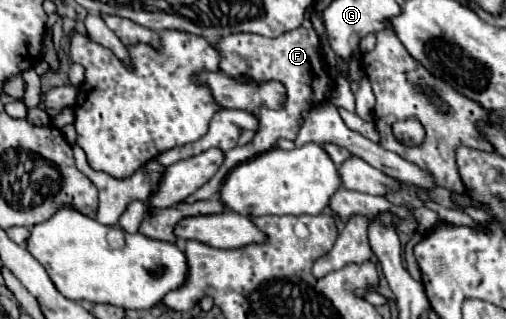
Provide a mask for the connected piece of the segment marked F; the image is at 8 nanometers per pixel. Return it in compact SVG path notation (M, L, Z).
M300 27L300 29L284 33L284 37L276 37L276 39L260 37L256 33L234 33L234 35L222 37L214 45L220 53L220 71L224 75L228 75L230 79L256 81L256 83L280 81L280 83L284 83L284 87L288 91L288 101L286 101L286 109L282 109L282 111L270 111L264 105L260 105L258 111L254 113L258 119L258 133L254 135L254 139L244 147L234 147L234 149L226 151L224 161L222 161L220 169L216 171L216 175L208 183L204 183L196 193L192 193L186 201L216 197L216 193L218 193L224 177L230 173L230 169L272 149L280 137L294 141L300 131L300 125L304 121L304 113L310 111L314 105L328 101L330 93L332 93L332 77L324 67L326 61L322 55L322 51L324 51L322 37L314 29Z

